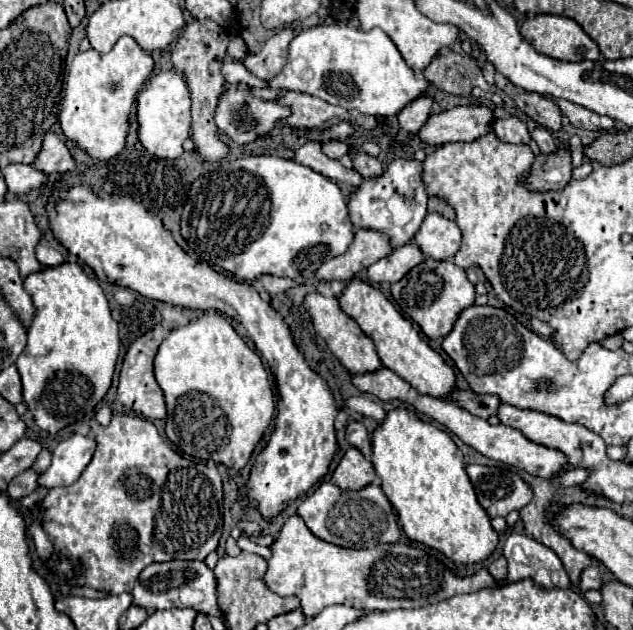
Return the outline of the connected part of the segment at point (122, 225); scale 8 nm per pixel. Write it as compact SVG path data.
M59 185L53 195L49 197L47 203L47 217L49 217L49 227L55 235L55 239L75 257L79 257L83 263L87 263L95 275L101 281L109 283L119 283L121 287L129 287L137 293L141 293L147 299L163 301L181 309L201 309L201 311L219 311L223 315L229 315L233 321L241 323L245 327L245 335L253 341L255 349L261 353L261 357L267 361L271 373L275 375L277 381L277 391L279 391L279 403L277 403L277 419L275 419L275 431L267 443L267 447L257 455L255 465L251 469L251 477L247 481L249 487L249 499L257 505L261 515L265 519L273 519L279 515L285 505L291 499L297 499L299 495L307 493L327 471L329 463L333 459L333 453L337 451L337 435L333 421L337 417L337 405L335 399L325 383L323 377L319 377L305 361L303 353L297 349L293 343L293 335L283 321L283 317L269 305L265 303L255 287L245 281L235 281L231 277L225 277L217 271L213 271L207 263L195 261L189 257L167 233L163 227L163 221L149 213L143 205L139 205L133 197L127 195L107 195L99 197L93 193L89 185L73 185L73 187L63 187Z

